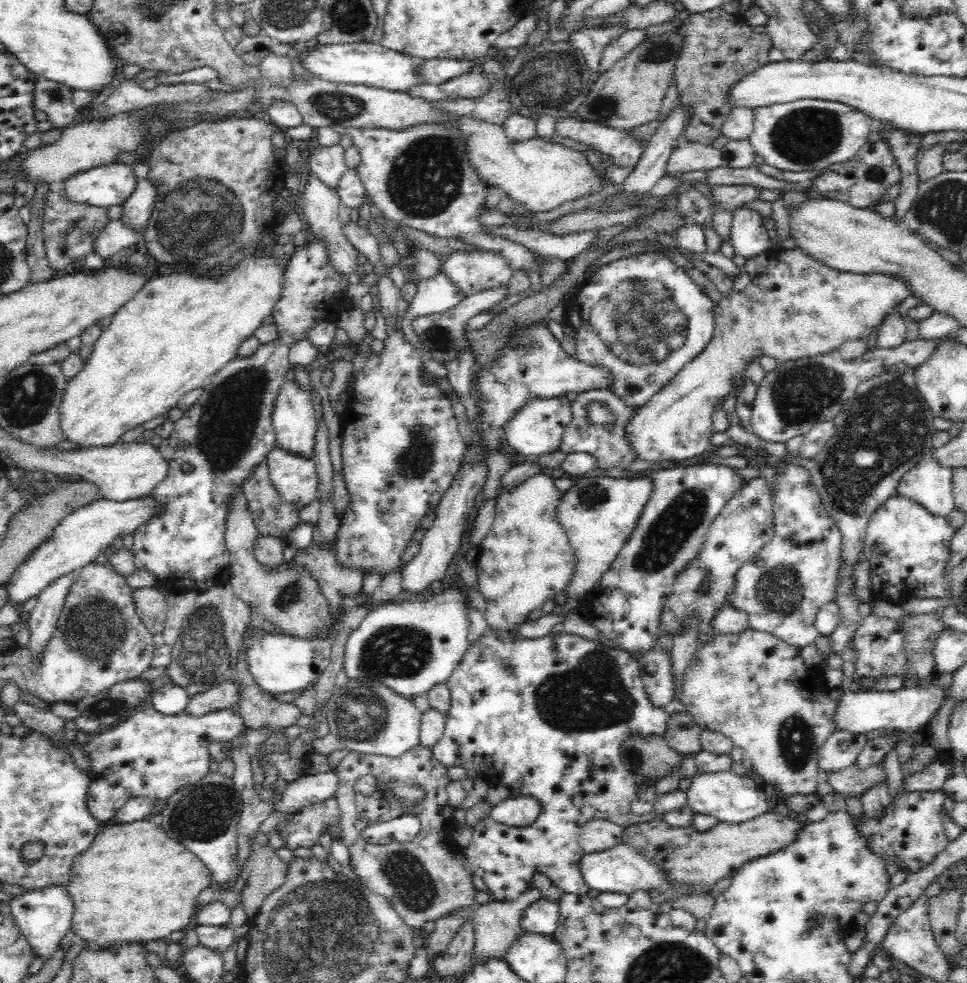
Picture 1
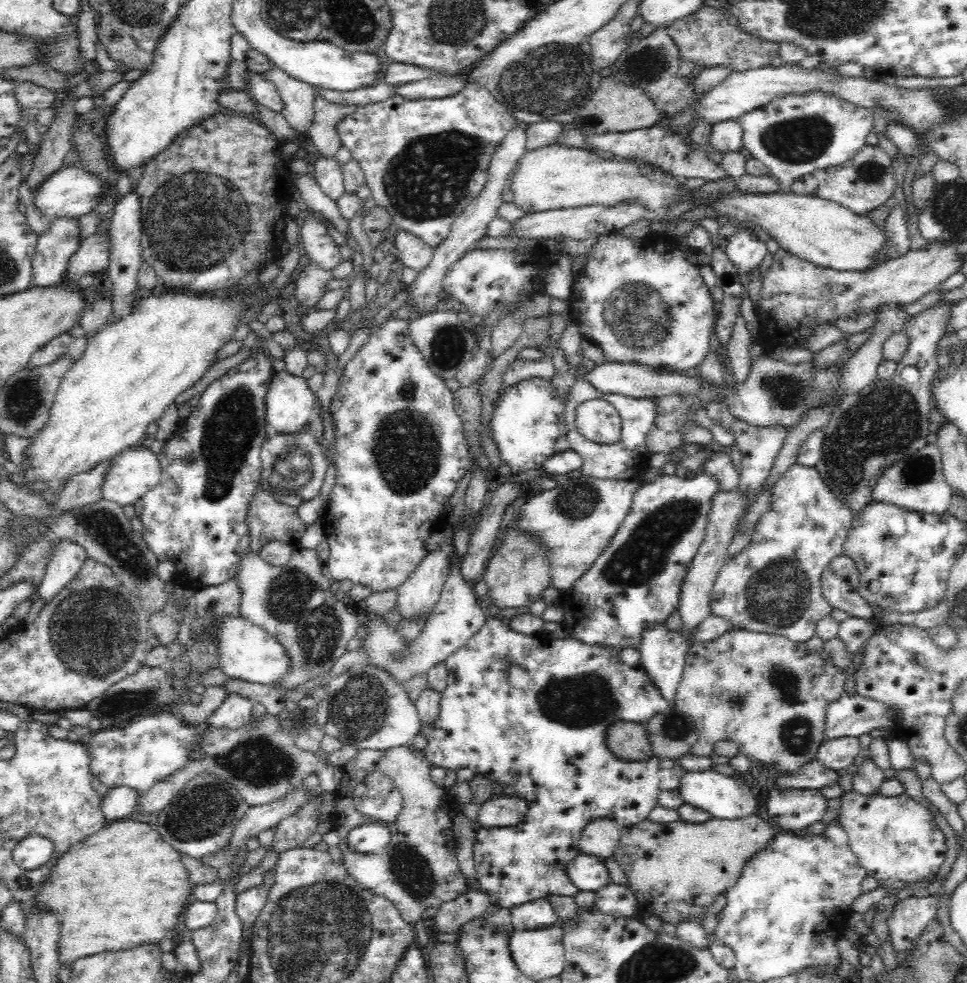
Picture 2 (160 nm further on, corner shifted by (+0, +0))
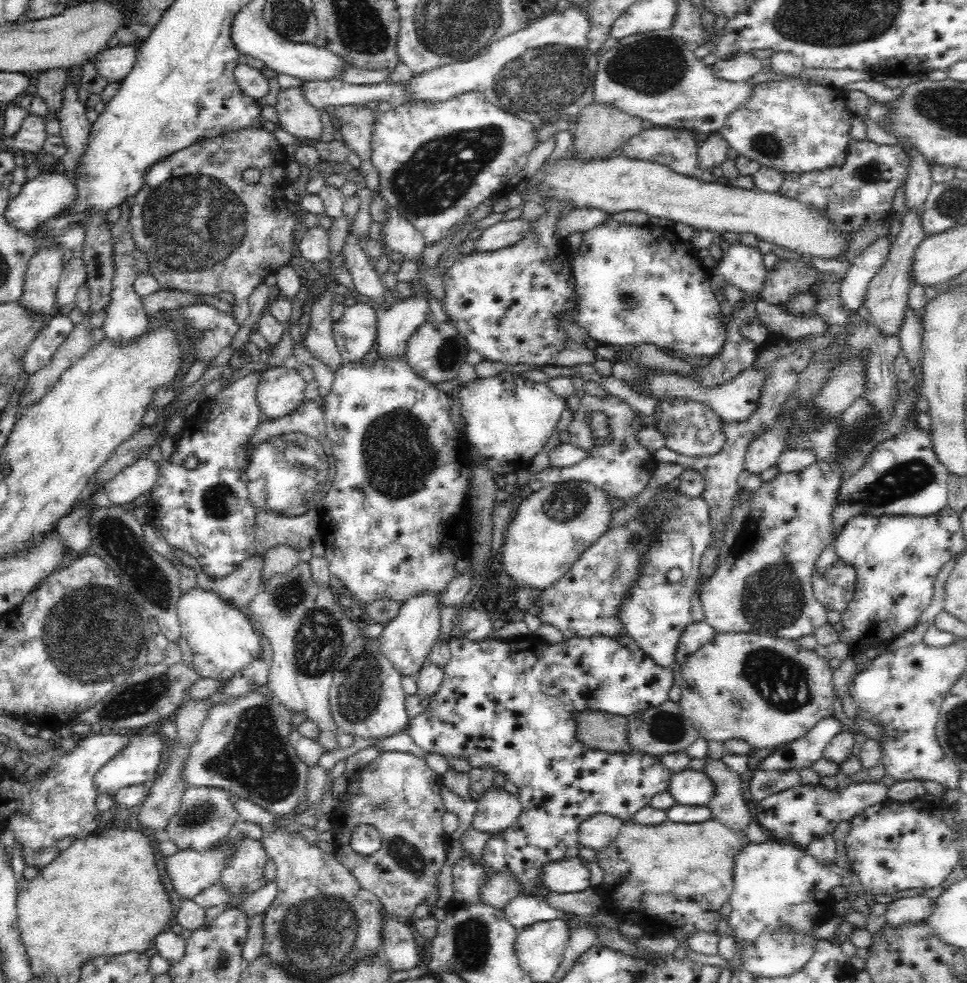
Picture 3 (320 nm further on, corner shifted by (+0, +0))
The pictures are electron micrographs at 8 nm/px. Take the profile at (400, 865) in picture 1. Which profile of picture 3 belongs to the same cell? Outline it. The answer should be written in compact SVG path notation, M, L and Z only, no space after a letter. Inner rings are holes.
M383 752L376 760L360 768L351 778L344 797L339 801L338 812L332 814L335 827L329 839L334 846L336 859L346 871L354 876L360 888L374 894L384 913L412 917L414 908L424 900L426 904L436 902L436 872L446 860L444 846L448 844L442 829L442 816L446 812L440 788L441 775L432 771L425 760L408 752ZM358 824L375 826L379 830L380 848L370 856L362 856L351 847L351 838Z

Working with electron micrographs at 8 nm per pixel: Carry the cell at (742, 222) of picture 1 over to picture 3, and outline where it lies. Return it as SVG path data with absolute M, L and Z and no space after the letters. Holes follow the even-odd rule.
M742 243L729 246L727 251L722 252L722 256L716 266L716 273L728 283L728 285L742 291L744 297L760 298L761 292L766 286L766 268L762 261L762 253L759 249Z

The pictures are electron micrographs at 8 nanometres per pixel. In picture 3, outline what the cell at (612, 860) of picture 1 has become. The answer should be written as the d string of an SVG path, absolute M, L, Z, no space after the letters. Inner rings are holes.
M578 857L546 863L544 885L550 892L570 894L590 887L590 871Z

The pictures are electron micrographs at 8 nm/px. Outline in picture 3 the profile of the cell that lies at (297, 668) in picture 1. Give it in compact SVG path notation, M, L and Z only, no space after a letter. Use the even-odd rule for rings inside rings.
M197 585L181 592L176 614L182 638L194 655L193 668L196 675L218 680L232 679L237 672L262 657L258 636L254 634L246 616L214 592L208 592Z

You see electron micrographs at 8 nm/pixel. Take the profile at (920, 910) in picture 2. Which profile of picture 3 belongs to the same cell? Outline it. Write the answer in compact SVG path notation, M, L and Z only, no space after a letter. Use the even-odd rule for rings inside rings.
M926 896L900 898L886 904L883 921L891 927L902 927L906 923L918 923L928 918L935 908L935 900Z

